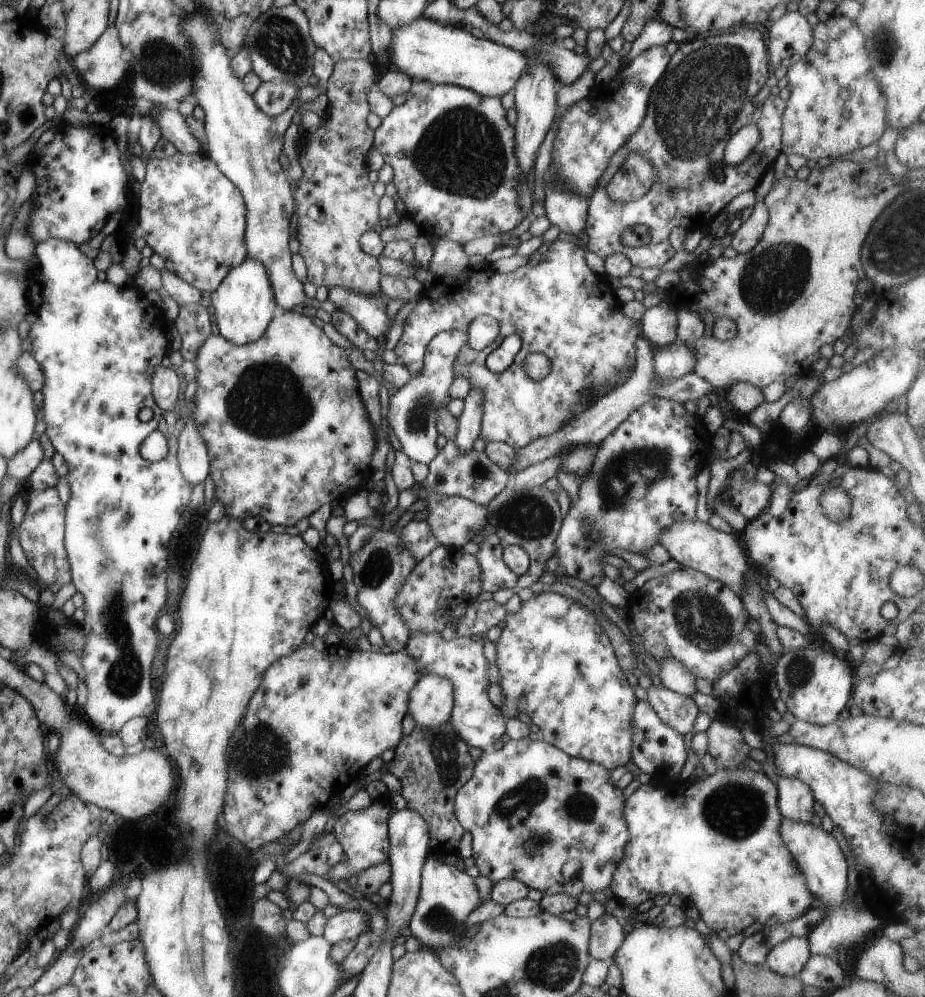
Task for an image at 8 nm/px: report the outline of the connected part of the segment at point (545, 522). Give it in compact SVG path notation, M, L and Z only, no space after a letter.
M508 485L500 494L497 494L486 505L489 519L484 528L484 534L496 534L503 545L521 546L530 559L529 569L519 576L514 593L518 593L524 587L530 587L537 582L546 571L546 562L555 555L555 540L563 523L562 512L558 505L557 496L550 492L546 485L530 487L530 490L517 493Z

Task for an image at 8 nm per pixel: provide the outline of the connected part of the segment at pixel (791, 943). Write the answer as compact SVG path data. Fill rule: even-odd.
M790 937L770 950L765 964L782 976L796 977L811 956L807 937Z

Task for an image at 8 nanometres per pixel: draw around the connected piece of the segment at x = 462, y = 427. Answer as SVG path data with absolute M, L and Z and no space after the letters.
M471 387L463 398L464 409L458 417L458 430L453 440L464 453L471 451L474 441L479 437L479 430L483 419L483 390L480 387Z

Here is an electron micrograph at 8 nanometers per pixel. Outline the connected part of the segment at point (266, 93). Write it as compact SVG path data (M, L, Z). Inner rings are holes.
M262 81L252 96L260 110L268 116L275 117L293 105L298 90L299 88L289 81Z

